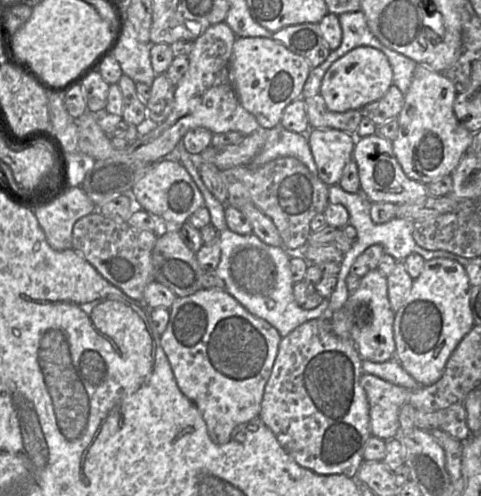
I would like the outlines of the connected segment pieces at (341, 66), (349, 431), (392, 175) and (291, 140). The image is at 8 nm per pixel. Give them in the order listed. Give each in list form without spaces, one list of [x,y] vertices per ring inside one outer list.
[[[358,47],[337,59],[325,72],[321,82],[321,95],[329,110],[345,112],[360,110],[379,100],[393,85],[393,72],[387,56],[372,47]]]
[[[327,318],[307,321],[282,337],[264,389],[259,419],[301,468],[316,475],[351,476],[355,479],[363,462],[366,442],[371,437],[369,404],[360,383],[364,374],[362,361],[352,340],[338,337]]]
[[[377,134],[356,141],[352,160],[357,164],[360,193],[369,202],[389,202],[395,205],[417,203],[428,196],[427,185],[408,178],[394,152],[392,141]]]
[[[281,125],[265,130],[264,146],[248,166],[258,168],[280,157],[294,157],[317,174],[307,136],[289,131]]]

